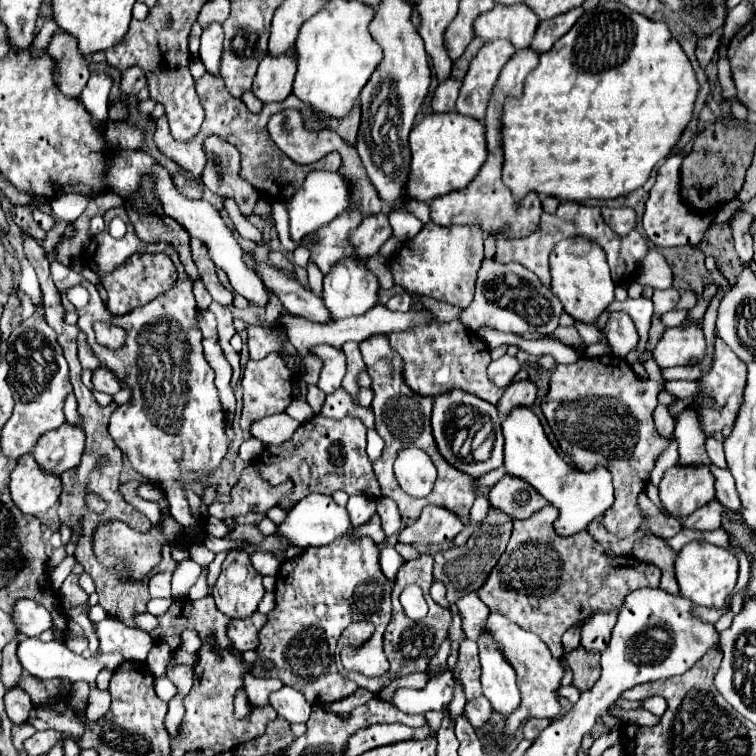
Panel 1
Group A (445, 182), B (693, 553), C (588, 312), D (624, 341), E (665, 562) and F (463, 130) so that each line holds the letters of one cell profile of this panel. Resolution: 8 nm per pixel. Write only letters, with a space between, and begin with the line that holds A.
A F
B
C
D
E

